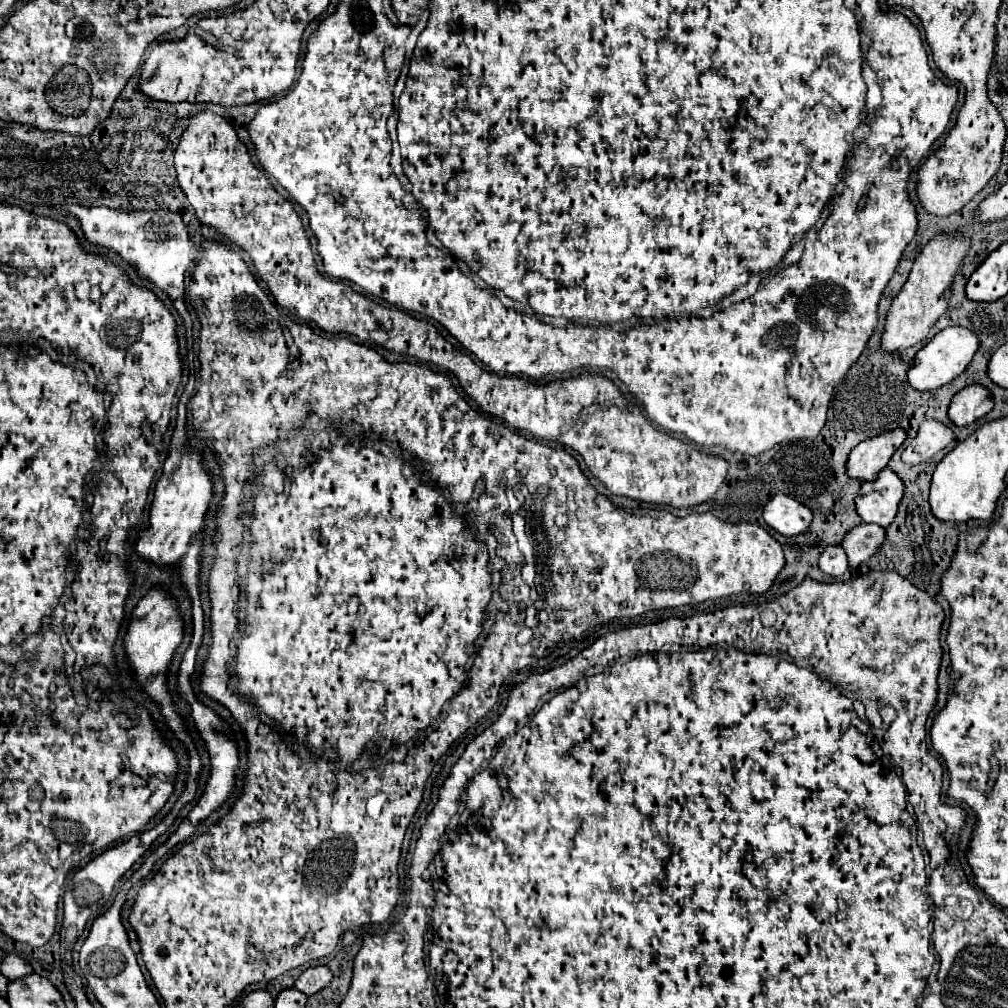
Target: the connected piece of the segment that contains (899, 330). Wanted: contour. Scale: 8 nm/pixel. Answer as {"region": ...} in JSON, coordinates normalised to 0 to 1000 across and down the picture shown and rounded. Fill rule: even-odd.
{"region":[[[931,232],[915,246],[913,254],[907,258],[907,264],[903,268],[899,282],[895,284],[893,292],[883,302],[877,329],[875,329],[875,349],[897,347],[919,335],[917,323],[927,323],[927,319],[940,306],[940,300],[942,300],[940,290],[942,290],[942,284],[944,284],[944,278],[946,278],[950,266],[954,264],[960,244],[962,244],[960,236]]]}

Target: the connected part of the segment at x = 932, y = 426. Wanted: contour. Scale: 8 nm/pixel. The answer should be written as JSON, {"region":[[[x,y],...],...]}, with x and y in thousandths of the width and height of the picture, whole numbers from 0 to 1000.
{"region":[[[919,417],[911,425],[909,435],[897,444],[895,458],[901,462],[921,458],[927,450],[937,446],[944,438],[944,427],[929,417]]]}

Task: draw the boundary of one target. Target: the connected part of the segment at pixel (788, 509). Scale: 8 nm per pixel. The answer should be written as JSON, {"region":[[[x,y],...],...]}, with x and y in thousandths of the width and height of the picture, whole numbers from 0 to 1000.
{"region":[[[766,492],[758,502],[758,518],[776,532],[790,532],[806,518],[804,504],[784,492]]]}

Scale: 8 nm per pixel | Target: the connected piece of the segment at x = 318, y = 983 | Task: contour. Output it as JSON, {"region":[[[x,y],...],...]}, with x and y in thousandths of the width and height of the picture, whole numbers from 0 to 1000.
{"region":[[[310,958],[310,960],[306,960],[304,964],[300,964],[296,968],[296,972],[294,972],[292,978],[298,984],[302,984],[302,986],[308,988],[308,986],[317,984],[327,972],[329,972],[329,964],[327,964],[325,958]]]}

